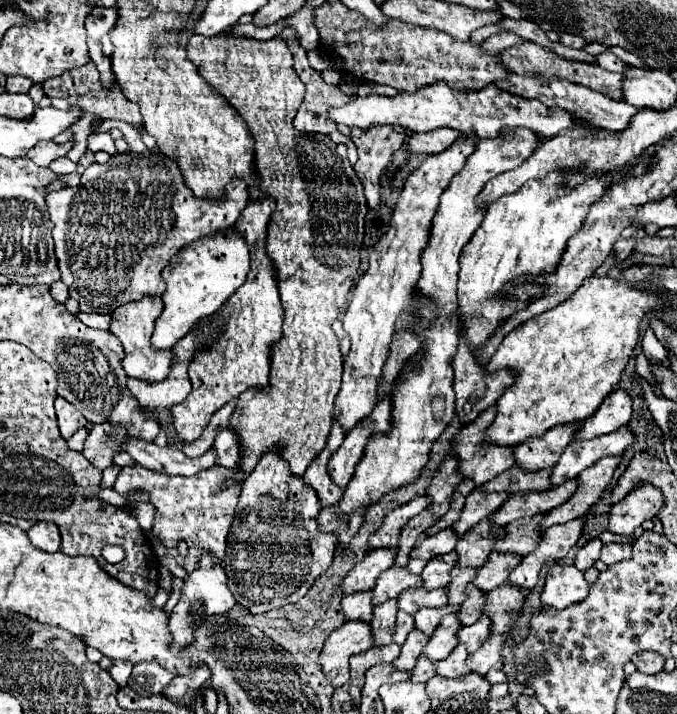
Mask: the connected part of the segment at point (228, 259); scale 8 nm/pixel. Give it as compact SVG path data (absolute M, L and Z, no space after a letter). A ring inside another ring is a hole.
M236 228L222 230L218 234L206 236L184 246L172 260L170 266L162 272L166 280L164 310L156 322L152 342L158 350L172 348L180 338L184 338L200 320L218 312L226 300L246 282L250 270L250 252L246 240L238 234Z

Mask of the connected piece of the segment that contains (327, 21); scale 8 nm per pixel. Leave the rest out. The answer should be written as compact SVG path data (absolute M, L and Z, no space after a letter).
M324 2L314 10L314 24L320 34L320 44L326 48L334 48L336 56L344 60L344 74L360 80L360 82L376 82L388 84L402 92L416 92L418 88L430 86L434 82L446 82L454 90L482 90L498 80L506 80L508 68L502 64L498 54L486 52L480 44L474 42L458 42L450 38L446 32L434 28L410 26L402 20L386 20L384 26L378 26L364 18L362 14L346 8L342 2Z

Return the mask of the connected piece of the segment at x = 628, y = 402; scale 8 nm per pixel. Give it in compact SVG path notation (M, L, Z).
M618 388L606 398L606 402L602 402L602 406L596 410L592 418L586 418L586 422L580 424L576 438L586 440L610 434L618 426L628 424L630 418L632 418L632 396L624 388Z

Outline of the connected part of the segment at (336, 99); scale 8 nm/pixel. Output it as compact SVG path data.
M284 28L280 36L282 36L282 38L286 38L286 44L290 46L290 52L294 54L294 70L296 70L298 78L300 78L300 80L304 82L304 86L306 86L306 98L304 98L304 102L302 102L293 120L294 128L304 133L318 132L318 134L330 135L332 132L337 130L337 125L334 121L329 119L328 110L333 106L339 107L347 104L349 102L349 96L344 94L338 86L326 84L326 82L320 78L320 74L318 74L316 70L312 70L312 68L310 68L308 58L306 58L306 52L304 52L304 50L302 50L302 46L298 44L294 30Z

